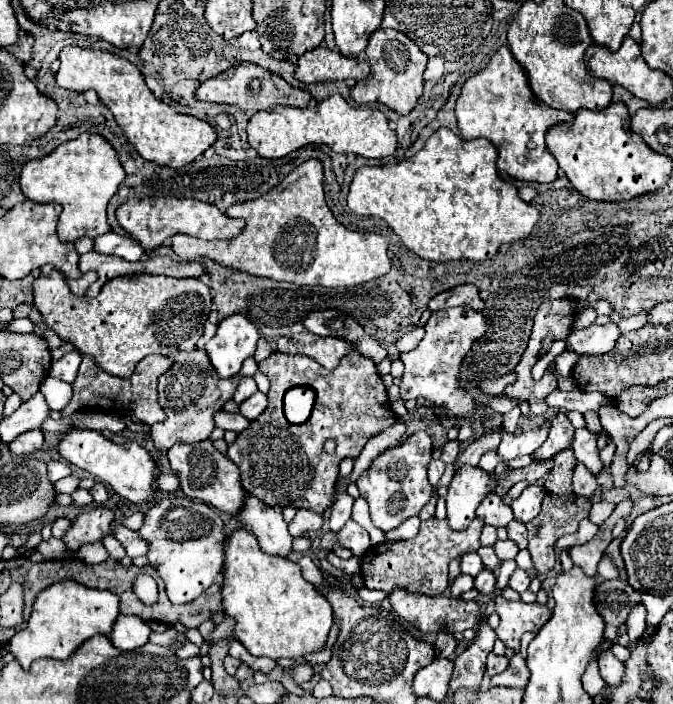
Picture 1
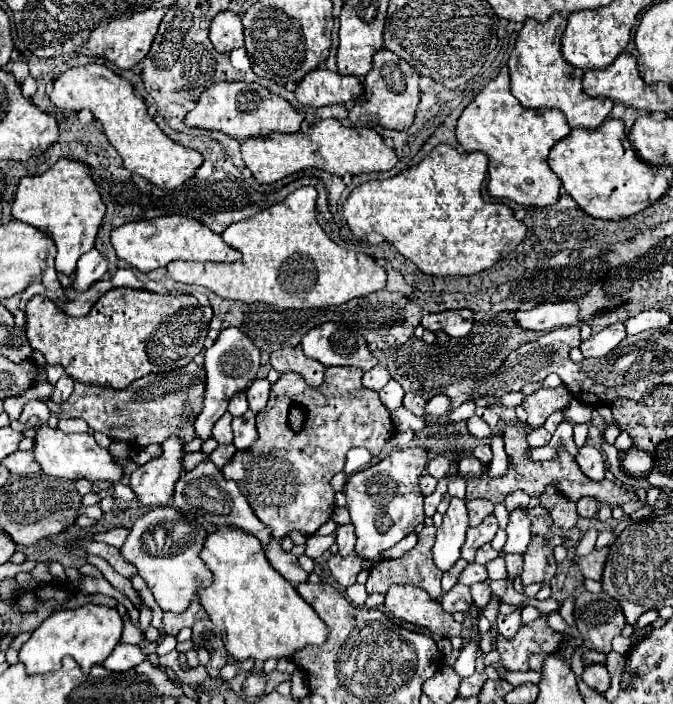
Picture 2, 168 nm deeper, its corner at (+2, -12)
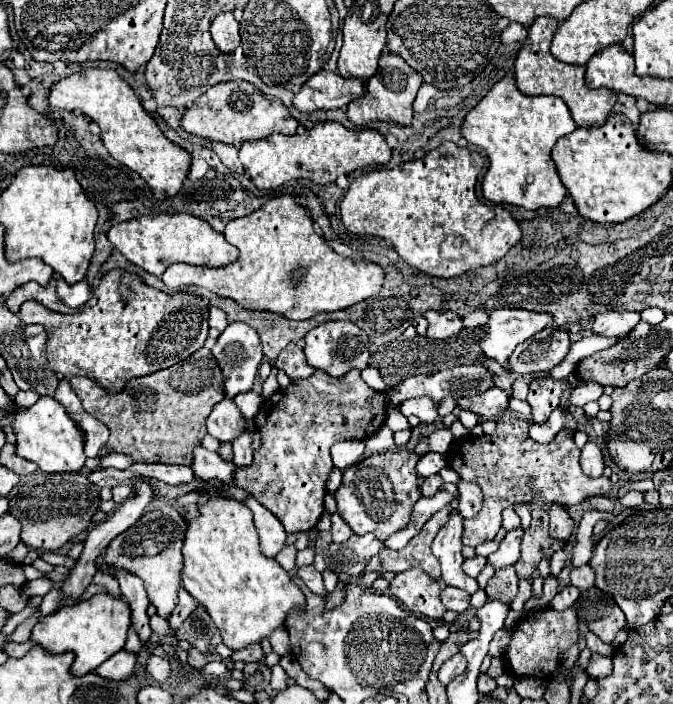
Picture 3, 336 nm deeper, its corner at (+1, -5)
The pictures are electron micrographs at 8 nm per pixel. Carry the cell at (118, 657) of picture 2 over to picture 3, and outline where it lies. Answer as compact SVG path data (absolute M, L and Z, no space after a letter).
M122 651L122 653L116 653L114 657L110 657L110 661L104 661L96 669L96 673L108 681L126 681L132 675L134 665L136 665L136 655Z

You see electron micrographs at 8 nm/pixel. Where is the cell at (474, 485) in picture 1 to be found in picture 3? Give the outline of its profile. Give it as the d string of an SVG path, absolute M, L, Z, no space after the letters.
M458 511L450 515L448 523L438 531L438 535L432 541L432 553L440 559L442 565L442 581L444 585L466 589L470 595L476 593L478 585L476 579L468 577L462 571L462 517L458 517Z

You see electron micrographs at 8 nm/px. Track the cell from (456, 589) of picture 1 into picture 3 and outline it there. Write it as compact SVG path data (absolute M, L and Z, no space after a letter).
M444 587L440 591L440 599L442 599L442 605L446 609L452 609L456 613L462 613L468 609L470 605L470 595L462 589L454 589L454 587Z

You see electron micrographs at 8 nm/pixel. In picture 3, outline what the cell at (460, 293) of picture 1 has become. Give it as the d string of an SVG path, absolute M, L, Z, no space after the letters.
M426 311L424 317L428 319L426 337L430 337L430 339L442 341L462 329L462 319L450 311Z

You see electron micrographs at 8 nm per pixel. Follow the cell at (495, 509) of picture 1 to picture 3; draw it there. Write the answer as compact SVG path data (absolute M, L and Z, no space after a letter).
M458 481L456 483L458 487L458 513L464 517L464 519L470 519L474 517L480 507L482 507L482 491L478 485L474 483L468 483L468 481Z

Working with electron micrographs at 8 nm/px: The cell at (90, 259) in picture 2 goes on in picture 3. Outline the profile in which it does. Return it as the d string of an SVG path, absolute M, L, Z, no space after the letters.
M58 279L56 281L56 295L66 307L74 309L74 307L82 307L88 301L90 291L88 291L86 281L80 281L78 285L66 285L64 279Z

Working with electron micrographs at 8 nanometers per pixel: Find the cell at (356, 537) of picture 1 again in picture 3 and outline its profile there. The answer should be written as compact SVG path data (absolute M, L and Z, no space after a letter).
M334 513L332 515L332 541L344 543L344 541L348 541L350 535L352 535L352 529L348 527L348 523L342 521L342 517L338 517L338 513Z

